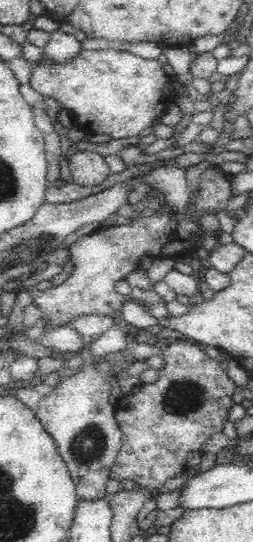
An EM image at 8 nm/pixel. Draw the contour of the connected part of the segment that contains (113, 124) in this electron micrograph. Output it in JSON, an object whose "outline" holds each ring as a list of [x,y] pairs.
{"outline":[[[119,47],[107,50],[83,50],[67,64],[36,64],[31,71],[31,87],[39,94],[57,100],[71,112],[73,122],[85,134],[109,134],[111,138],[129,138],[145,130],[175,103],[178,90],[174,80],[166,76],[159,59],[145,60]]]}

